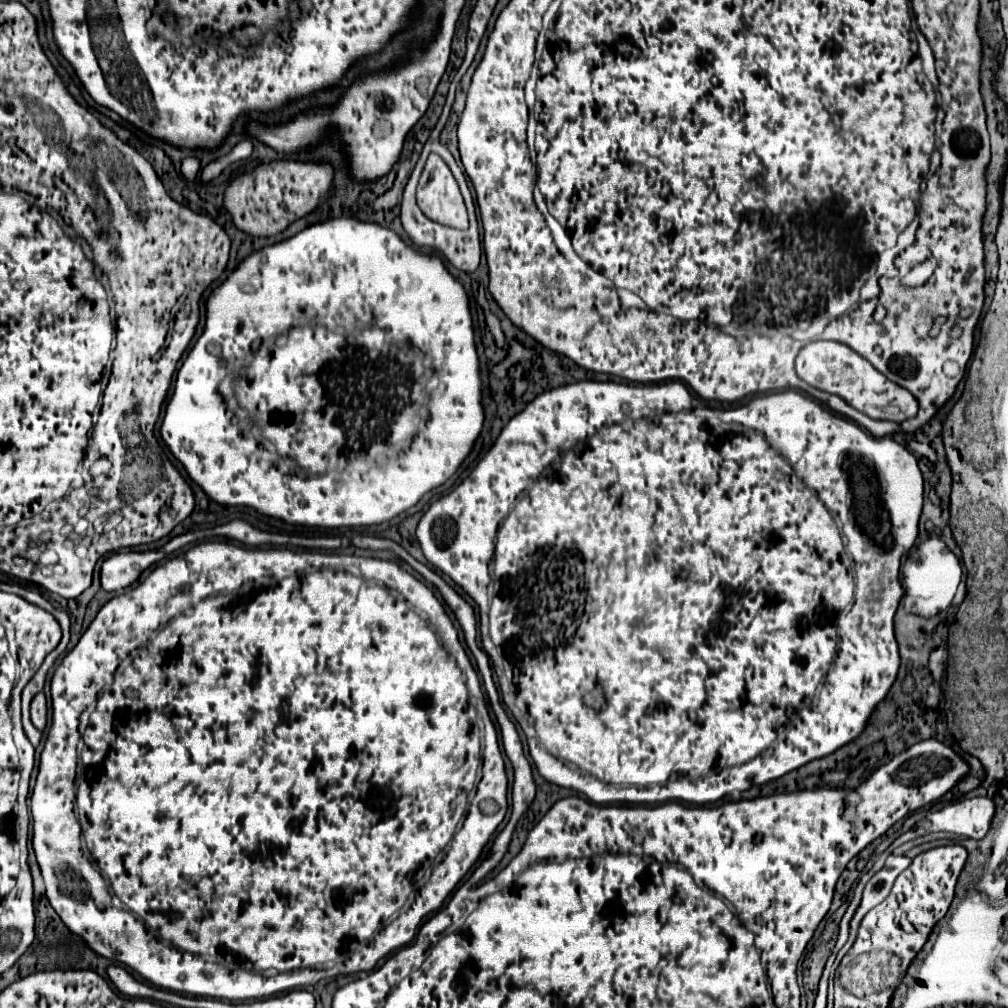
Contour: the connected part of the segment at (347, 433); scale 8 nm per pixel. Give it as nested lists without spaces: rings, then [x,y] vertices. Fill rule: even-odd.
[[[331,218],[331,220],[325,220],[325,222],[317,222],[317,224],[313,224],[313,226],[309,226],[309,228],[305,228],[305,230],[301,230],[301,232],[299,232],[299,234],[295,234],[295,236],[291,236],[291,238],[285,238],[285,240],[281,240],[281,242],[277,242],[277,244],[271,244],[271,246],[265,246],[265,248],[261,248],[261,250],[259,250],[259,252],[253,252],[253,254],[251,254],[251,256],[247,256],[247,258],[243,258],[243,260],[241,260],[241,262],[239,262],[239,264],[237,264],[237,268],[235,268],[235,270],[233,270],[233,272],[229,272],[229,276],[227,276],[227,278],[225,278],[225,280],[223,280],[223,282],[221,282],[221,284],[219,284],[219,286],[217,286],[217,288],[213,288],[213,292],[211,292],[211,294],[209,294],[209,298],[207,298],[207,304],[205,304],[205,328],[203,328],[203,334],[201,334],[201,336],[199,336],[199,340],[197,340],[197,342],[195,342],[195,346],[193,346],[193,348],[191,348],[191,352],[189,352],[189,354],[187,354],[187,358],[185,358],[185,362],[183,362],[183,366],[181,366],[181,370],[179,370],[179,372],[177,372],[177,378],[175,378],[175,386],[173,386],[173,394],[171,394],[171,398],[169,398],[169,402],[167,402],[167,406],[165,406],[165,416],[163,416],[163,424],[161,424],[161,438],[163,438],[163,442],[165,442],[165,444],[167,444],[167,448],[169,448],[169,450],[171,450],[171,454],[173,454],[173,456],[175,456],[175,458],[177,458],[177,460],[179,460],[179,462],[181,462],[181,464],[183,464],[183,468],[185,468],[185,472],[187,472],[187,474],[189,474],[189,478],[191,478],[191,480],[193,480],[193,482],[195,482],[195,484],[197,484],[197,486],[199,486],[199,488],[201,488],[201,490],[203,490],[203,492],[205,492],[205,494],[207,494],[207,496],[209,496],[209,498],[211,498],[211,500],[213,500],[213,502],[217,502],[217,504],[221,504],[221,506],[247,506],[247,508],[253,508],[253,510],[257,510],[257,512],[259,512],[259,514],[263,514],[263,516],[271,516],[271,518],[277,518],[277,520],[283,520],[283,522],[287,522],[287,524],[301,524],[301,526],[311,526],[311,528],[359,528],[359,526],[375,526],[375,524],[383,524],[383,522],[389,522],[389,520],[393,520],[393,518],[395,518],[395,516],[399,516],[399,514],[401,514],[401,512],[407,512],[407,510],[409,510],[409,508],[413,508],[413,506],[415,506],[415,504],[417,504],[417,502],[419,502],[419,500],[421,500],[421,498],[423,498],[423,496],[425,496],[425,494],[427,494],[427,492],[431,492],[431,490],[433,490],[433,488],[439,488],[439,486],[441,486],[441,484],[443,484],[443,482],[447,482],[447,480],[449,480],[449,478],[451,478],[451,476],[453,476],[453,474],[455,474],[455,472],[457,472],[457,468],[459,468],[459,466],[461,466],[461,462],[463,462],[463,460],[465,460],[465,458],[467,458],[467,456],[469,456],[469,452],[471,452],[471,450],[473,450],[473,444],[475,444],[475,440],[477,440],[477,438],[479,438],[479,434],[481,434],[481,430],[483,430],[483,422],[485,422],[485,410],[483,410],[483,404],[481,404],[481,398],[483,398],[483,396],[481,396],[481,392],[483,392],[483,390],[481,390],[481,374],[479,374],[479,356],[477,356],[477,348],[475,348],[475,332],[473,332],[473,318],[471,318],[471,308],[469,308],[469,296],[467,296],[467,292],[465,292],[465,288],[463,288],[463,284],[461,284],[461,282],[459,282],[459,280],[457,280],[457,278],[453,278],[453,276],[451,276],[451,274],[449,274],[449,272],[447,272],[447,268],[445,268],[445,264],[443,264],[443,260],[441,260],[441,258],[439,258],[439,256],[435,256],[435,254],[425,254],[425,252],[419,252],[419,250],[415,250],[415,248],[411,248],[411,246],[409,246],[409,244],[405,244],[405,242],[403,242],[403,240],[401,240],[401,238],[399,238],[399,236],[397,236],[397,234],[395,234],[395,232],[393,232],[393,230],[389,230],[389,228],[385,228],[385,226],[381,226],[381,224],[377,224],[377,222],[363,222],[363,220],[357,220],[357,218]],[[317,316],[319,316],[319,322],[323,322],[323,324],[315,324],[315,322],[313,322],[313,318],[317,318]],[[365,320],[377,320],[377,324],[381,324],[381,328],[387,328],[387,335],[386,335],[386,340],[387,340],[387,341],[388,341],[388,342],[389,342],[389,343],[390,343],[390,344],[387,344],[387,342],[385,342],[385,330],[381,330],[381,328],[377,328],[377,326],[375,326],[375,324],[373,324],[373,322],[371,322],[371,324],[365,324]],[[357,324],[365,324],[365,326],[361,326],[361,328],[359,328],[359,330],[355,330],[355,332],[345,332],[345,330],[331,330],[331,328],[349,328],[349,330],[353,330],[353,328],[355,328],[355,326],[357,326]],[[271,338],[273,338],[273,340],[275,340],[275,344],[271,344],[271,350],[269,350],[269,360],[267,360],[267,362],[249,362],[249,366],[247,366],[247,370],[245,370],[245,372],[243,372],[243,376],[245,376],[245,378],[239,378],[239,380],[233,380],[233,390],[235,390],[235,396],[237,396],[237,402],[239,402],[239,406],[241,406],[241,408],[245,408],[245,410],[247,410],[247,414],[249,414],[249,418],[251,418],[251,422],[253,422],[253,426],[259,426],[259,428],[261,428],[261,432],[263,432],[263,436],[265,436],[265,438],[267,438],[267,440],[269,440],[269,443],[270,443],[270,444],[269,444],[269,447],[270,447],[270,449],[269,449],[269,448],[263,448],[263,447],[262,447],[262,445],[261,445],[261,442],[260,442],[260,441],[259,441],[259,440],[258,440],[258,439],[256,439],[256,438],[255,438],[255,437],[254,437],[254,436],[253,436],[253,434],[252,434],[252,433],[251,433],[251,427],[245,427],[245,428],[244,428],[244,430],[248,430],[248,431],[249,431],[249,433],[248,433],[248,434],[247,434],[247,435],[246,435],[246,437],[245,437],[245,434],[243,434],[243,430],[241,430],[241,428],[239,428],[239,426],[237,426],[237,420],[233,420],[233,418],[231,418],[231,416],[229,416],[229,414],[227,414],[227,410],[225,410],[225,406],[223,406],[223,400],[221,400],[221,396],[219,396],[219,392],[217,392],[217,382],[219,382],[219,380],[221,380],[221,378],[223,378],[223,376],[229,376],[229,374],[235,374],[235,372],[237,372],[237,370],[239,370],[239,368],[241,368],[241,366],[243,366],[243,364],[245,364],[245,358],[247,358],[247,352],[249,352],[249,350],[257,350],[257,348],[259,348],[259,344],[261,344],[261,340],[271,340]],[[423,376],[426,376],[426,377],[427,377],[427,378],[428,378],[428,381],[423,381]],[[253,439],[254,439],[254,440],[256,440],[256,441],[257,441],[257,443],[258,443],[258,444],[257,444],[257,448],[253,448],[253,444],[249,444],[249,440],[253,440]],[[275,454],[277,454],[277,456],[289,456],[289,458],[293,458],[293,462],[295,462],[295,466],[297,466],[297,472],[299,472],[299,474],[291,474],[291,472],[289,472],[289,468],[281,468],[281,466],[277,466],[277,464],[275,464],[275,458],[277,458],[277,456],[275,456]],[[386,458],[389,458],[389,459],[391,459],[391,460],[394,460],[394,461],[395,461],[395,460],[397,460],[397,468],[401,468],[401,476],[405,476],[405,480],[411,480],[411,484],[403,484],[403,486],[401,486],[401,476],[399,476],[399,478],[397,478],[397,472],[395,472],[395,476],[393,476],[393,470],[391,470],[391,472],[389,472],[389,468],[381,468],[381,464],[385,464],[385,462],[383,462],[383,461],[384,461],[384,460],[385,460],[385,459],[386,459]]]

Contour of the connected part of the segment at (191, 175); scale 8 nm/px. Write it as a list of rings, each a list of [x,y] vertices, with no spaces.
[[[187,156],[181,165],[181,174],[187,180],[195,180],[197,172],[200,170],[200,160],[196,156]]]

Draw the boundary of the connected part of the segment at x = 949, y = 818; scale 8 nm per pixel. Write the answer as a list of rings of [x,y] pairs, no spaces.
[[[977,796],[949,804],[937,812],[929,812],[913,830],[905,832],[899,838],[917,838],[927,832],[951,832],[965,838],[981,840],[993,820],[995,804],[991,798]]]

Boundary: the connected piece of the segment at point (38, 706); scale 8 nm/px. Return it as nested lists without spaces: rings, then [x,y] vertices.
[[[39,692],[31,702],[31,720],[37,730],[43,730],[47,726],[47,700],[43,692]]]

